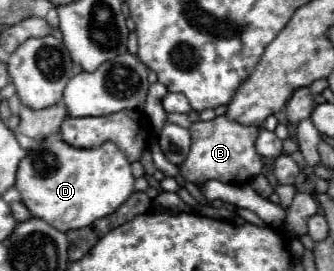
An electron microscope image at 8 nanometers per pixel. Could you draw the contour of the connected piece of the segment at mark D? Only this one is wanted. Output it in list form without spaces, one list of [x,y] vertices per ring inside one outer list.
[[[45,139],[27,151],[17,169],[17,187],[23,193],[23,205],[33,217],[61,231],[81,229],[95,219],[111,215],[135,191],[133,181],[129,161],[111,141],[95,149],[77,149],[61,139]]]

